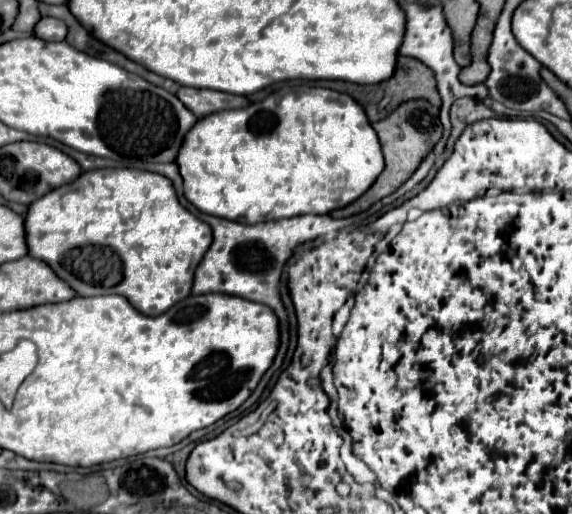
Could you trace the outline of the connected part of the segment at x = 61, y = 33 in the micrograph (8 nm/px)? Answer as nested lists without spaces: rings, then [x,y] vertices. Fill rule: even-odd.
[[[42,17],[42,21],[38,21],[38,25],[34,27],[34,33],[44,41],[64,41],[68,35],[68,27],[62,19]]]

